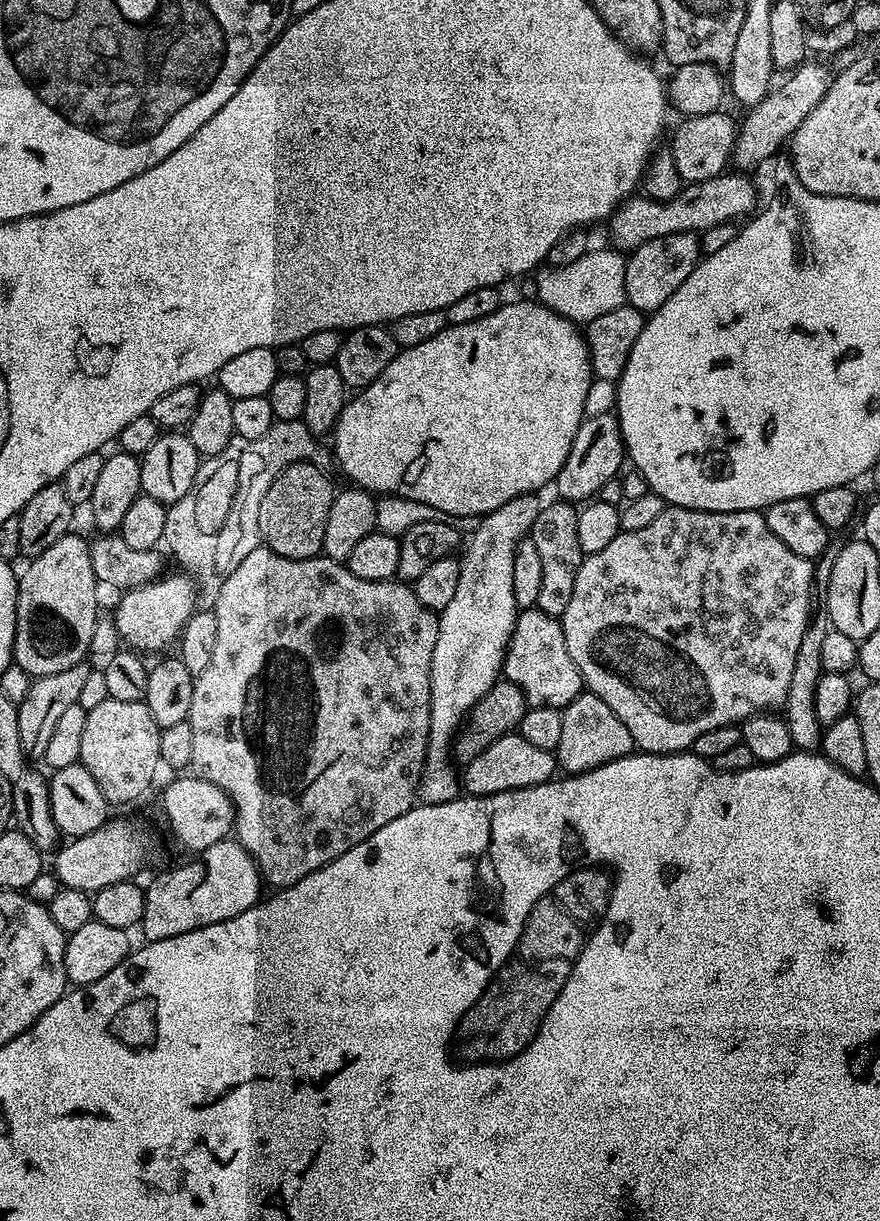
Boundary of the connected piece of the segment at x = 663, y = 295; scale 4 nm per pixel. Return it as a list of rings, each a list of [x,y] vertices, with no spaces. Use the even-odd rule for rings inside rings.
[[[697,233],[666,234],[631,249],[626,266],[626,301],[639,312],[651,314],[658,311],[662,302],[690,278],[690,274],[700,263],[702,253]]]

